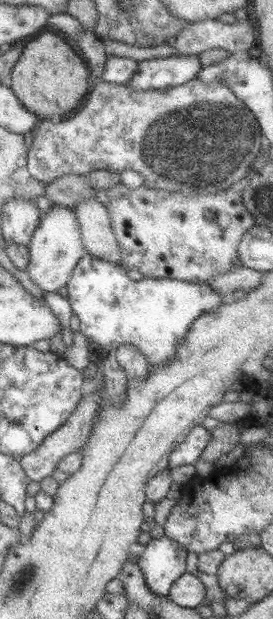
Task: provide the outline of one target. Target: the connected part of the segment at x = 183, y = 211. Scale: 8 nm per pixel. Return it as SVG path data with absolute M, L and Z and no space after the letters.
M118 183L108 189L93 191L93 198L106 207L111 218L111 231L119 242L118 266L134 270L148 278L171 278L187 283L204 283L216 275L240 268L237 246L241 236L250 227L256 226L251 214L242 205L242 191L230 188L210 195L183 196L180 193L164 192L146 188L144 184L128 189Z

